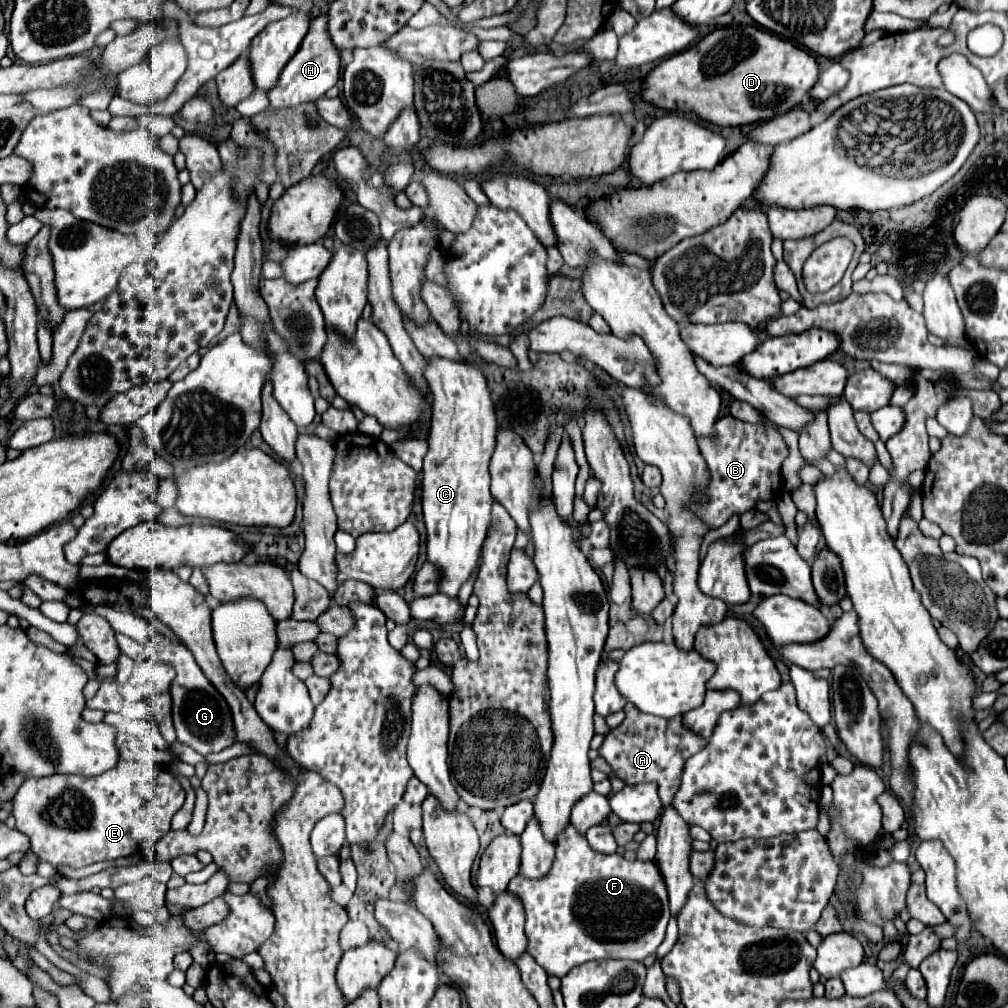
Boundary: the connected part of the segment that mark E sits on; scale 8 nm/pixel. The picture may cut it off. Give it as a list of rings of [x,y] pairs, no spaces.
[[[117,736],[121,748],[121,762],[101,776],[73,776],[51,774],[45,778],[27,778],[13,796],[13,816],[17,830],[31,838],[31,850],[49,862],[53,868],[71,866],[83,868],[101,860],[117,860],[143,850],[153,852],[153,842],[171,830],[171,816],[183,806],[185,790],[179,780],[169,774],[161,762],[157,762],[157,750],[145,748],[137,736]]]

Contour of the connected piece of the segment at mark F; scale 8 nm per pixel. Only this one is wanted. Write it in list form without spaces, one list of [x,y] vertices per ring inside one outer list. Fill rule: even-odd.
[[[567,824],[561,834],[557,836],[555,842],[555,858],[553,858],[553,866],[551,870],[543,876],[543,878],[525,878],[521,874],[517,874],[507,888],[513,896],[517,896],[525,908],[525,934],[529,938],[529,954],[535,958],[535,962],[539,966],[543,966],[547,970],[547,974],[553,974],[557,978],[563,978],[571,968],[591,962],[591,960],[607,960],[607,958],[627,958],[627,960],[635,960],[635,962],[643,962],[647,956],[651,956],[657,946],[663,942],[665,938],[665,928],[667,922],[671,918],[669,914],[669,900],[665,894],[665,886],[661,886],[661,874],[657,874],[657,866],[653,866],[653,862],[643,862],[643,860],[627,860],[621,854],[599,854],[595,850],[589,848],[589,844],[585,842],[585,836],[581,832],[575,830],[575,826]]]

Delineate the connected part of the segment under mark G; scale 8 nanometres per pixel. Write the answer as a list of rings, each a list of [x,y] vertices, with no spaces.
[[[153,634],[145,646],[143,646],[143,654],[153,660],[159,660],[163,664],[169,664],[175,668],[177,676],[171,682],[169,694],[173,700],[173,724],[177,730],[177,740],[191,746],[195,752],[207,756],[213,752],[221,752],[223,748],[231,746],[235,742],[235,732],[233,732],[233,720],[231,720],[231,710],[225,702],[225,698],[215,690],[215,686],[205,678],[205,674],[201,672],[201,668],[197,666],[193,654],[189,654],[189,650],[165,636],[165,634]]]

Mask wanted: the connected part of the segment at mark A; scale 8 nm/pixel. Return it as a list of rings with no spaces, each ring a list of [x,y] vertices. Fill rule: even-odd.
[[[625,706],[625,720],[605,738],[599,754],[611,764],[615,774],[623,778],[627,784],[655,782],[659,786],[659,798],[663,808],[667,808],[673,800],[673,794],[679,786],[679,776],[687,758],[705,748],[705,740],[697,738],[697,734],[689,734],[685,726],[681,726],[681,716],[677,718],[653,718],[649,714],[641,714],[635,706]]]

